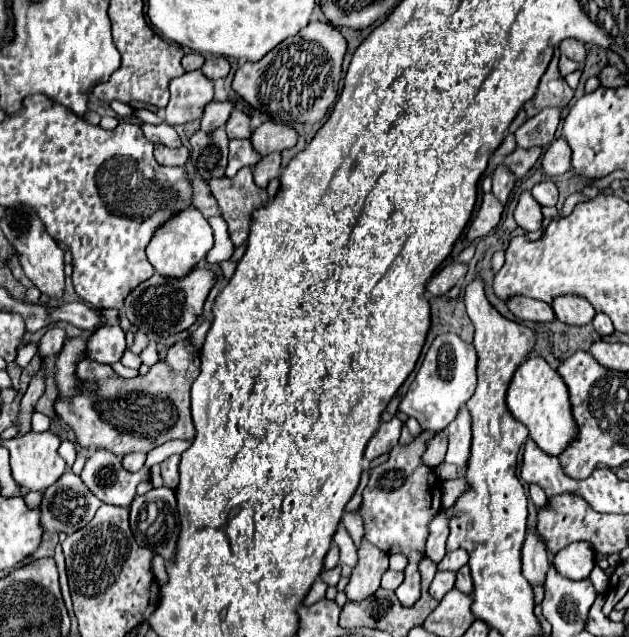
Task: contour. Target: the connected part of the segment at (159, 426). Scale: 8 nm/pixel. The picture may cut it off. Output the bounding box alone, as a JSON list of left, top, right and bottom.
[54,338,200,456]

